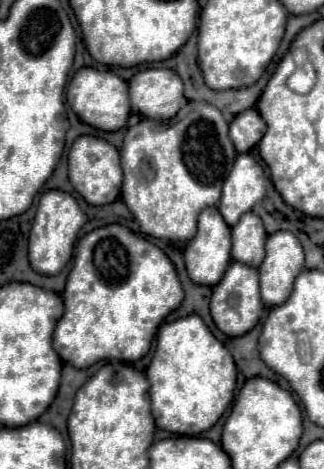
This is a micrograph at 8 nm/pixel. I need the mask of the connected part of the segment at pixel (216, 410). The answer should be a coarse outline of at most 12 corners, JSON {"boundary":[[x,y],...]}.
{"boundary":[[198,314],[162,324],[146,368],[156,426],[206,432],[236,366]]}

